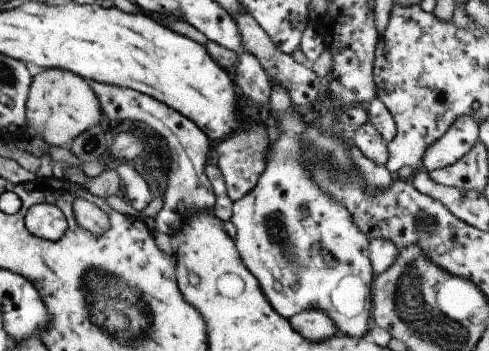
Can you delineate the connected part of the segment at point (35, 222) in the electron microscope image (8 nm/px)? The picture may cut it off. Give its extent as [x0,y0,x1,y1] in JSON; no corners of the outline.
[22,204,67,242]

